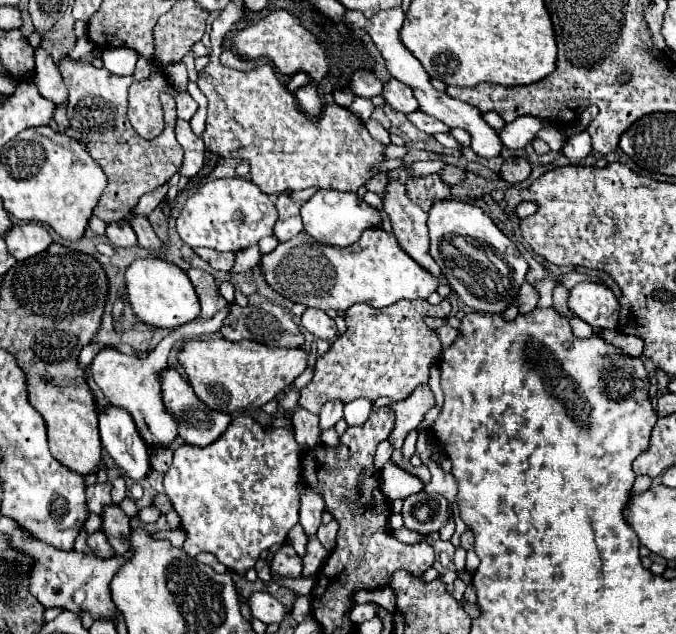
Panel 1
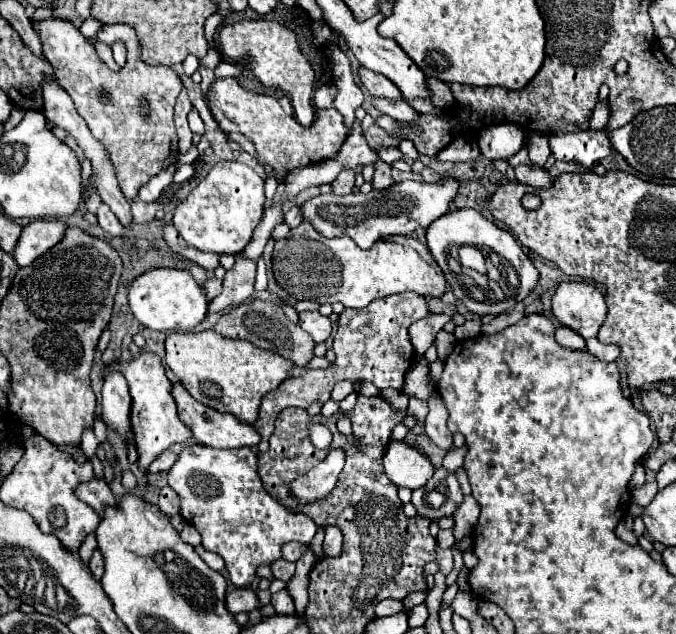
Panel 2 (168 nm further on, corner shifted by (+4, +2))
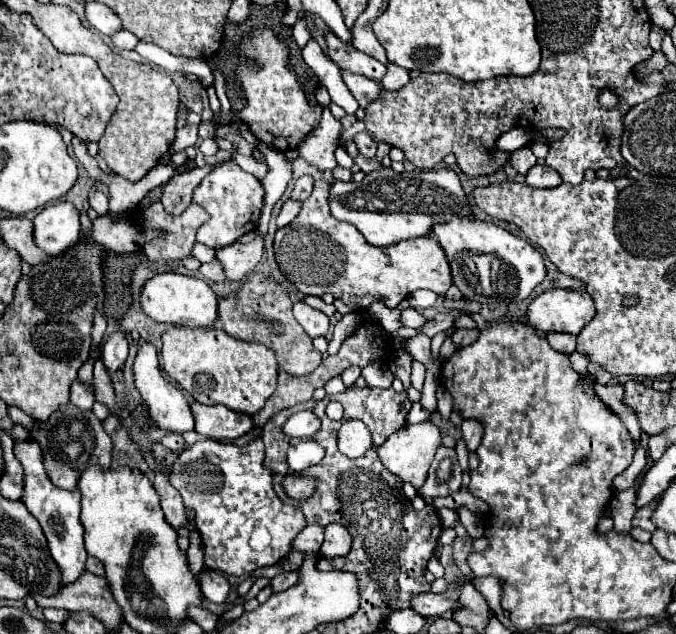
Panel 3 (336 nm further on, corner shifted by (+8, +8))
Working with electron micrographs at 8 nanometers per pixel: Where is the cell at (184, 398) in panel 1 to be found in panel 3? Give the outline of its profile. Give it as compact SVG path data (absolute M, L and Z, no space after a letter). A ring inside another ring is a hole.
M195 402L191 406L193 416L195 416L195 430L205 436L205 438L213 438L213 440L221 440L221 442L231 442L243 434L247 434L249 430L253 430L253 420L251 416L245 414L237 414L225 406L201 406L199 402Z

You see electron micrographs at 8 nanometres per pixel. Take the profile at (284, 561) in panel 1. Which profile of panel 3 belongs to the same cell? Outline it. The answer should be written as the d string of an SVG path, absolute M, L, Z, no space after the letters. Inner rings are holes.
M319 524L305 526L305 530L301 530L301 534L297 536L297 540L293 542L293 550L319 552L319 548L323 544L323 532L325 532L325 528L319 526Z

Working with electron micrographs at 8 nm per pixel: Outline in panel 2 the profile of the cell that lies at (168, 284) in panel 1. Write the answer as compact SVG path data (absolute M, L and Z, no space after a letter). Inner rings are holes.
M151 268L137 276L129 288L133 316L151 330L191 330L207 316L207 300L201 286L187 270Z

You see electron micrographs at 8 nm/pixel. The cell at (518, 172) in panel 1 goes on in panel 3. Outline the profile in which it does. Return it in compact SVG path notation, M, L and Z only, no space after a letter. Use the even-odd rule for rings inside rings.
M535 164L529 174L525 176L525 182L533 188L557 188L563 180L561 176L557 174L557 170L549 168L549 166L539 166Z

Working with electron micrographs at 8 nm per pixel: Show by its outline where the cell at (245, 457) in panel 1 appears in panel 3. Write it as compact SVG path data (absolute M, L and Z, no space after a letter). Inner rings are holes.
M261 438L247 446L201 440L179 454L171 466L171 484L181 492L183 504L197 512L205 566L227 576L249 576L261 566L273 566L291 552L295 536L307 526L303 512L283 504L273 490L273 472L265 468Z

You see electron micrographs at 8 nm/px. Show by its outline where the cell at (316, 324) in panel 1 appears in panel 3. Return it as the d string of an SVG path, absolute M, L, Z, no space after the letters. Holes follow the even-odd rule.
M295 302L293 304L293 316L311 338L325 336L327 330L329 330L329 318L323 312L307 306L305 302Z

